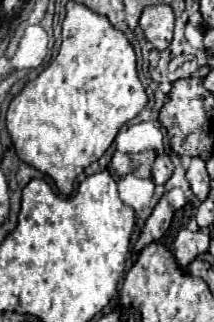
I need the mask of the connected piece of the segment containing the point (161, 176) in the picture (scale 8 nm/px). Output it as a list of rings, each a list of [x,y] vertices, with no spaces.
[[[158,154],[156,162],[152,166],[152,180],[154,180],[154,184],[162,186],[172,176],[172,172],[174,172],[174,166],[172,166],[170,158],[166,154]]]

